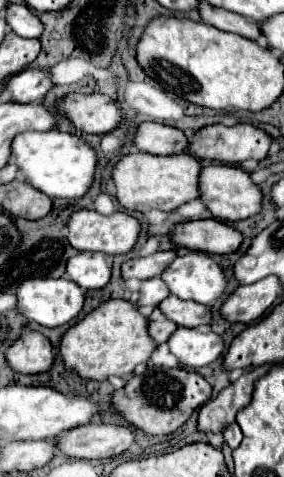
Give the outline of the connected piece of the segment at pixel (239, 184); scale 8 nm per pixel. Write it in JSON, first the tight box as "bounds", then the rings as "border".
{"bounds":[200,164,262,222],"border":[[[226,164],[204,166],[200,172],[200,198],[206,202],[212,216],[218,220],[224,220],[224,222],[246,220],[246,218],[258,214],[262,208],[260,186],[240,166],[226,166]]]}

